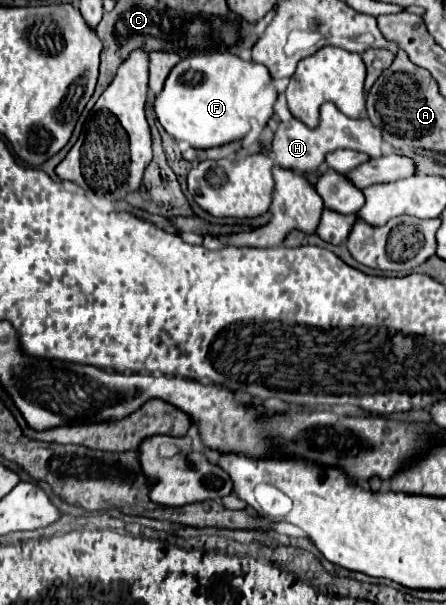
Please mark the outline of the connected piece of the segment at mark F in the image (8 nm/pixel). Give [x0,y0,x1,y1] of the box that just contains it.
[154,53,278,149]

